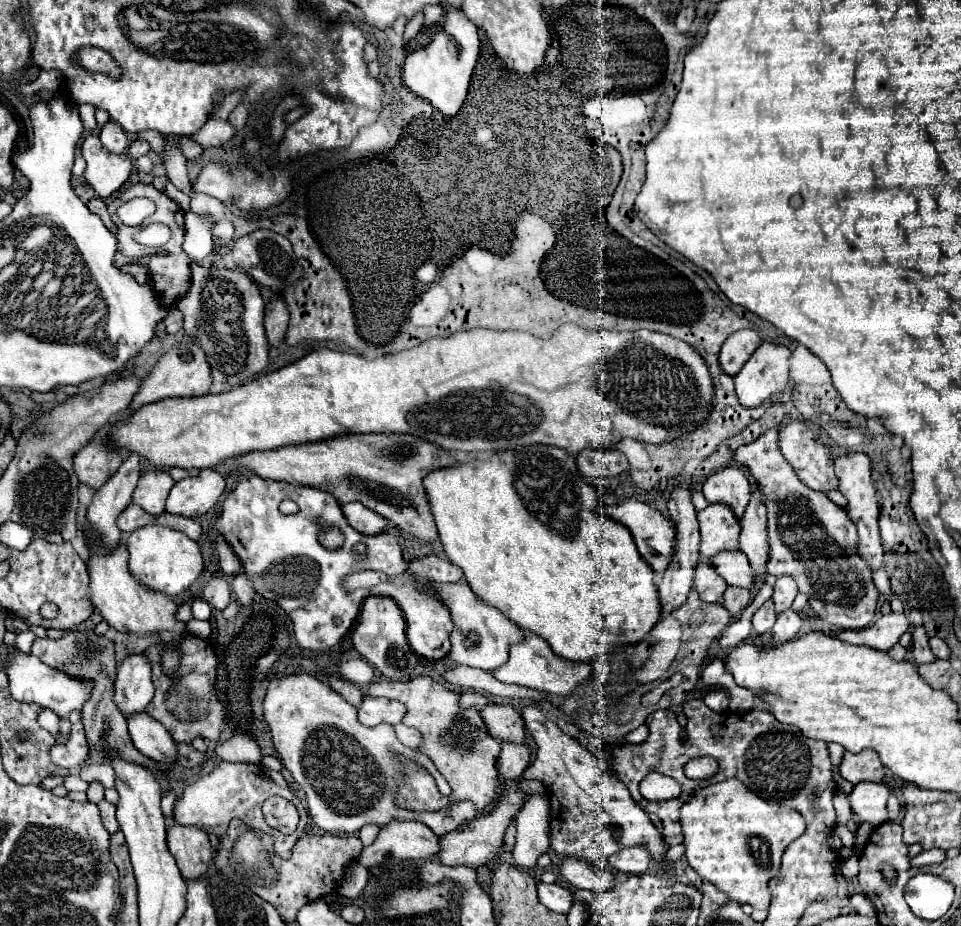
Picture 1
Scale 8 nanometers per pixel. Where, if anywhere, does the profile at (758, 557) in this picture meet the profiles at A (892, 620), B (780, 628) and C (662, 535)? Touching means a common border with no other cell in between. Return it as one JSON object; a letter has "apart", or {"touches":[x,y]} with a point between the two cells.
{"A":"apart","B":"apart","C":"apart"}

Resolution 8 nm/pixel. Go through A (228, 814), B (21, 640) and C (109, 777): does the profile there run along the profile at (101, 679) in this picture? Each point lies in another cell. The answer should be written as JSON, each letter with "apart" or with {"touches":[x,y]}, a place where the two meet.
{"A":"apart","B":{"touches":[31,645]},"C":{"touches":[97,763]}}

